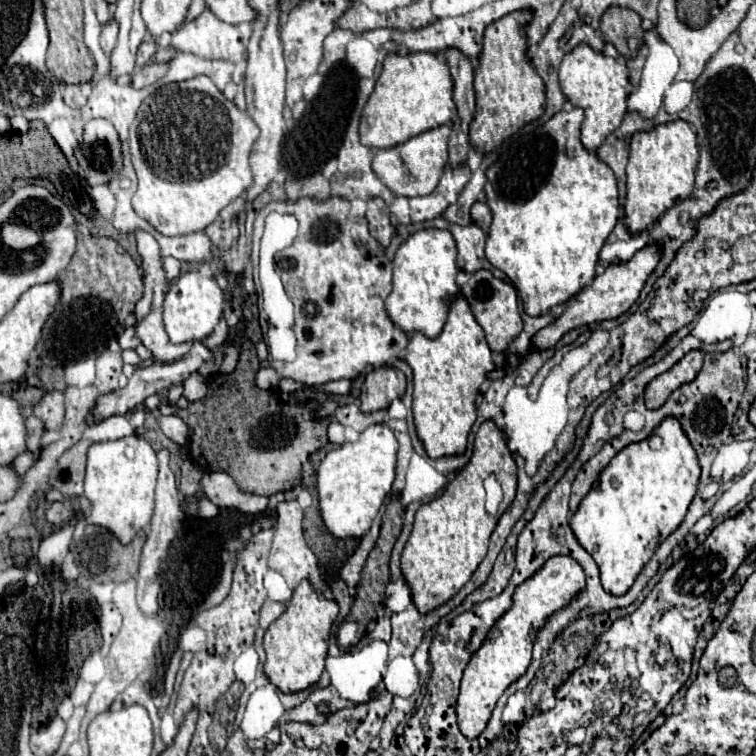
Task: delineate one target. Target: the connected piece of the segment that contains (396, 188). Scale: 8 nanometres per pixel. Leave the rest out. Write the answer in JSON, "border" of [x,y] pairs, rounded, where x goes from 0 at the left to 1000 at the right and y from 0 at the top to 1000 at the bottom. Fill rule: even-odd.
{"border":[[[585,165],[563,176],[556,176],[542,187],[524,192],[519,197],[500,197],[492,213],[492,224],[521,258],[532,258],[532,261],[569,258],[577,250],[577,242],[582,239],[582,231],[587,229],[587,221],[593,216],[595,176],[598,171],[593,165]]]}

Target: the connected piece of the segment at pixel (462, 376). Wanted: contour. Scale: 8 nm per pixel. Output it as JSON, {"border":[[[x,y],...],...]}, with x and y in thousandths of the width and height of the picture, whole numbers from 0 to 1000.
{"border":[[[606,393],[593,414],[593,425],[577,448],[545,440],[540,451],[540,483],[548,491],[548,560],[561,597],[569,607],[611,602],[619,573],[630,557],[632,515],[653,491],[651,464],[638,433],[630,427],[619,398]]]}

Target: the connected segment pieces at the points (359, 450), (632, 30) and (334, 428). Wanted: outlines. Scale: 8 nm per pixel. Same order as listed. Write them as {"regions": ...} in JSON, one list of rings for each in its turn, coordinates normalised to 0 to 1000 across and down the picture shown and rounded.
{"regions":[[[[513,562],[487,565],[474,583],[437,597],[421,618],[423,679],[434,702],[447,713],[481,710],[519,647],[524,626],[524,578]]],[[[807,9],[794,25],[794,38],[799,54],[810,57],[815,67],[828,78],[839,78],[852,57],[852,38],[847,33],[847,22],[828,9]]],[[[439,557],[437,565],[434,565],[434,581],[444,589],[452,589],[455,586],[455,565],[447,560],[447,557]]]]}

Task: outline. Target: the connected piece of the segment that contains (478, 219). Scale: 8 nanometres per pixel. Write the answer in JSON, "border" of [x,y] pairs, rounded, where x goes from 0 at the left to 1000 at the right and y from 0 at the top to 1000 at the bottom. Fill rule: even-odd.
{"border":[[[627,269],[624,271],[624,290],[627,290],[627,295],[635,300],[635,303],[640,303],[640,306],[646,306],[646,300],[648,300],[648,295],[651,295],[651,279],[648,279],[648,274],[643,271],[643,269]]]}

